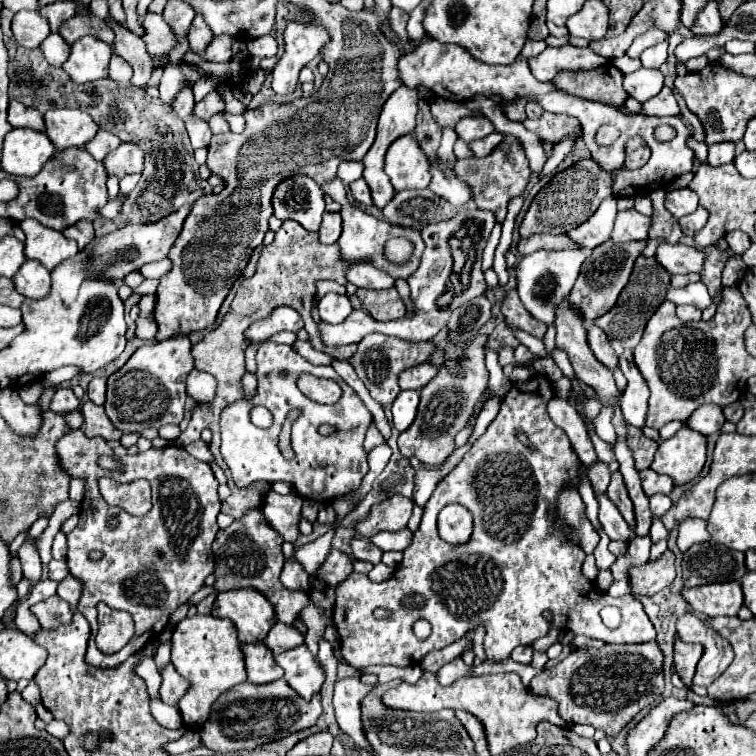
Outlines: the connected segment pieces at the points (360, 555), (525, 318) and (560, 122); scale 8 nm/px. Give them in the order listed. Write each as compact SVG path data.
M368 538L352 540L352 552L354 552L356 560L364 560L364 562L372 562L372 564L378 564L380 556L382 556L382 550L374 548L374 544L370 544Z
M516 289L508 290L502 300L502 314L508 326L519 328L543 339L547 326L534 320L530 313L524 308Z
M544 112L538 120L528 120L526 118L522 124L528 130L536 132L540 136L540 140L550 140L554 144L562 142L562 138L568 136L570 132L578 132L580 134L580 122L578 122L578 118L564 116L564 114Z

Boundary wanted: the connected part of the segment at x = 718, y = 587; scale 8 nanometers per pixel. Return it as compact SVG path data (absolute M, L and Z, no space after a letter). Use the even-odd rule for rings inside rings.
M722 582L696 588L684 588L682 596L690 608L708 618L716 616L736 616L742 606L742 588L740 582Z

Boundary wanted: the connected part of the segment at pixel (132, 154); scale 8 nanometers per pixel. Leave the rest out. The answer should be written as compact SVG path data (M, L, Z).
M122 142L114 152L110 152L104 158L104 166L108 174L114 174L118 178L124 178L132 172L142 172L144 168L144 156L146 150L140 148L134 142Z

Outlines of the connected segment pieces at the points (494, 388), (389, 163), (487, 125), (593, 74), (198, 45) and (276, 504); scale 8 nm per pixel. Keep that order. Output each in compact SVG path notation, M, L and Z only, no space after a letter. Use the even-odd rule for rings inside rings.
M488 348L485 349L484 353L485 364L490 376L488 380L488 399L497 395L502 398L508 392L512 384L504 375L502 367L498 364L497 354Z
M408 134L392 142L386 154L384 172L388 174L396 192L410 188L428 188L432 176L428 172L428 158L418 146L418 140Z
M476 114L476 116L462 118L462 120L456 124L454 130L456 130L456 134L458 134L460 138L464 138L466 142L474 142L474 140L480 140L480 138L488 136L488 134L494 130L494 126L492 126L492 122L490 122L486 116Z
M610 62L586 72L558 72L552 82L568 94L604 102L612 108L622 108L628 98L622 88L622 72Z
M196 16L194 22L192 22L192 28L190 28L190 34L188 34L188 40L190 40L190 52L194 54L202 54L204 48L210 44L212 40L212 32L210 28L206 26L204 18L202 16Z
M270 490L264 498L262 512L268 524L278 532L285 542L293 543L300 534L298 523L301 518L303 499L297 494L280 495Z

